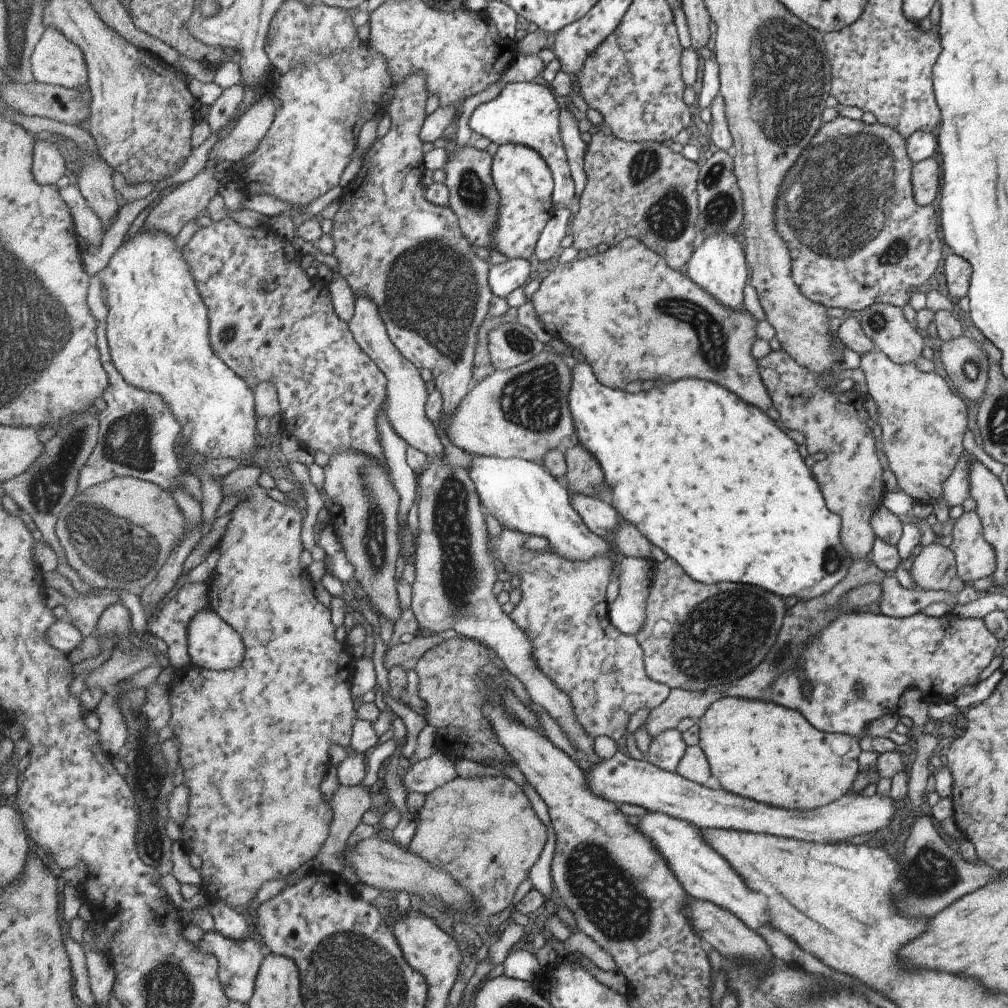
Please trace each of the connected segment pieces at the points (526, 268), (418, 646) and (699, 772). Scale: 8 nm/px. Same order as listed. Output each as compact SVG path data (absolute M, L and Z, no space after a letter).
M509 259L503 264L493 265L487 274L491 292L495 297L506 298L517 288L525 286L531 278L531 262L526 259Z
M415 636L410 642L400 642L397 645L391 646L384 656L384 667L387 670L401 666L405 670L415 670L419 659L431 648L442 644L445 639L441 637L423 637Z
M698 745L686 746L681 761L675 766L674 774L711 789L719 787L711 777L707 760Z

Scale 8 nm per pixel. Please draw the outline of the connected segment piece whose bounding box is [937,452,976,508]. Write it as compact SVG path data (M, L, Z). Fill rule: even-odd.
M963 453L951 472L951 475L943 484L941 484L941 494L939 498L944 501L949 508L959 506L969 497L969 478L967 474L967 462L973 462L975 456L973 454Z

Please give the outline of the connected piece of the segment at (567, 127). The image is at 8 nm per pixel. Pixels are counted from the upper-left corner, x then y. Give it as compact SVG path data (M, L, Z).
M561 107L561 140L564 141L565 148L568 150L568 162L577 188L576 195L581 197L581 192L586 184L585 172L583 171L586 144L581 139L581 132L577 126L579 120L568 110L572 107Z

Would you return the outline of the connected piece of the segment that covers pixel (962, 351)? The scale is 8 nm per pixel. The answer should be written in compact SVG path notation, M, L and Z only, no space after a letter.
M964 333L949 342L943 342L938 357L961 400L977 402L987 383L987 358L979 344Z

